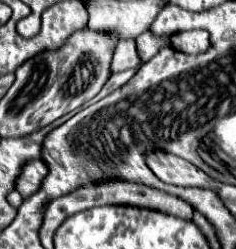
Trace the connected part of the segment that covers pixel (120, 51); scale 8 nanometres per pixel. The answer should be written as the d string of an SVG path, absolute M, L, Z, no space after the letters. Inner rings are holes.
M135 40L119 42L115 48L115 54L111 58L111 74L117 74L127 68L139 68L139 58L135 50Z

